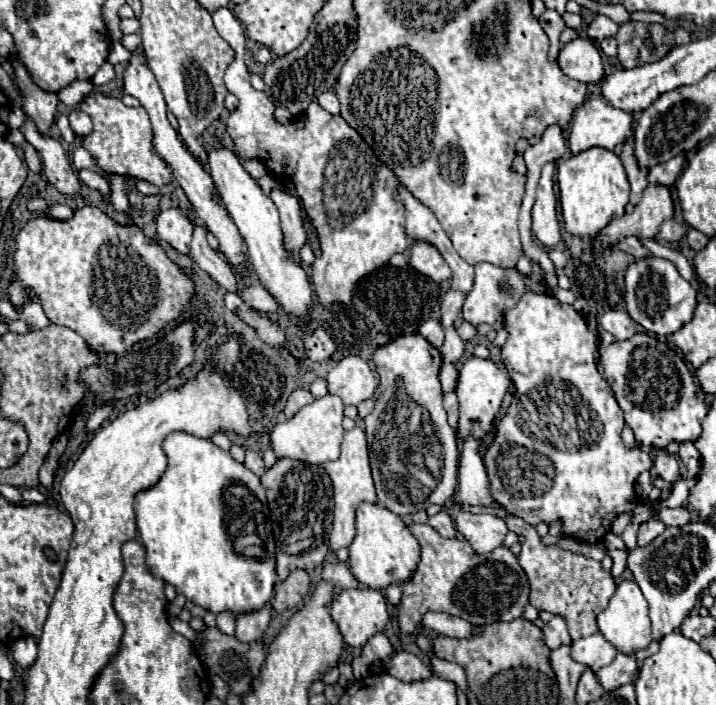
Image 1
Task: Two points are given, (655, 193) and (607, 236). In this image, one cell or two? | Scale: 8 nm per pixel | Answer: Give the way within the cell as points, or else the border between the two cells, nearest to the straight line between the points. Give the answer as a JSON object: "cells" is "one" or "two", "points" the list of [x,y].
{"cells":"one","points":[[636,215]]}

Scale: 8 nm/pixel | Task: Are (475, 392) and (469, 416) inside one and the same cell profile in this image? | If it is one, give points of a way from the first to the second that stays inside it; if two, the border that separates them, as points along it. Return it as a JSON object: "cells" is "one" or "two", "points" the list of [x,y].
{"cells":"one","points":[[472,404]]}

